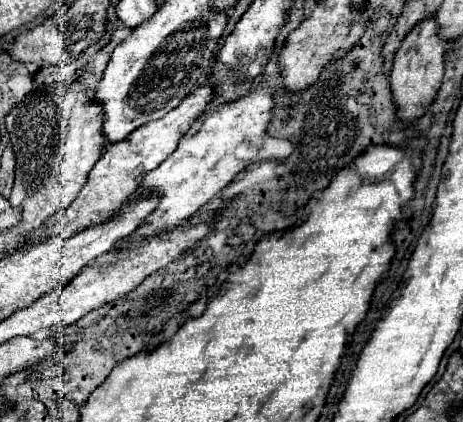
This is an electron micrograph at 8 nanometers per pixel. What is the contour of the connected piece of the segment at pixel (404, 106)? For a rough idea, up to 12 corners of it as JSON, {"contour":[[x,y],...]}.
{"contour":[[434,16],[394,56],[400,122],[422,118],[442,86],[446,42]]}

